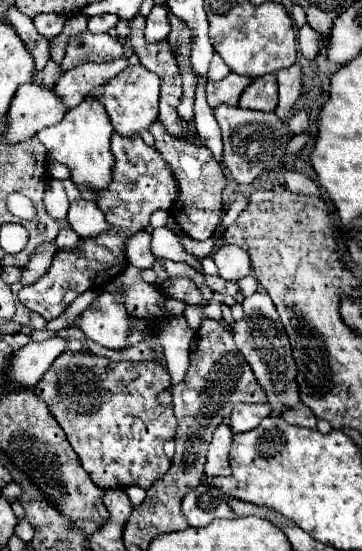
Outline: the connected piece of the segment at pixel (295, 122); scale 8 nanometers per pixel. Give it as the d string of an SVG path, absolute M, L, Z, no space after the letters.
M299 110L288 121L290 132L296 136L309 128L309 115L305 110Z

